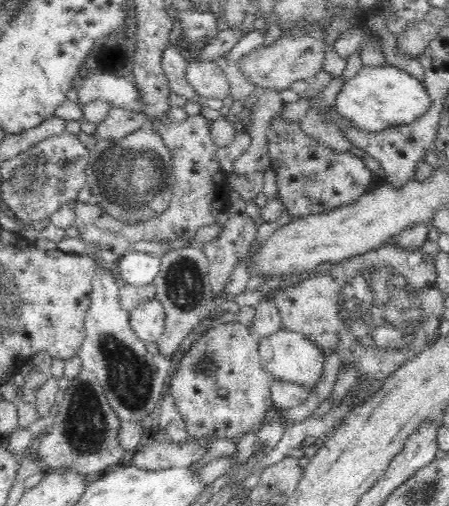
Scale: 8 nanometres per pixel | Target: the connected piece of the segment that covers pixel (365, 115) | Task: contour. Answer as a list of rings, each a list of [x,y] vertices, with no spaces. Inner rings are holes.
[[[393,66],[363,67],[356,77],[347,81],[336,98],[336,111],[349,123],[353,123],[360,131],[379,133],[391,127],[414,123],[431,108],[432,100],[428,97],[424,83],[409,73]]]

